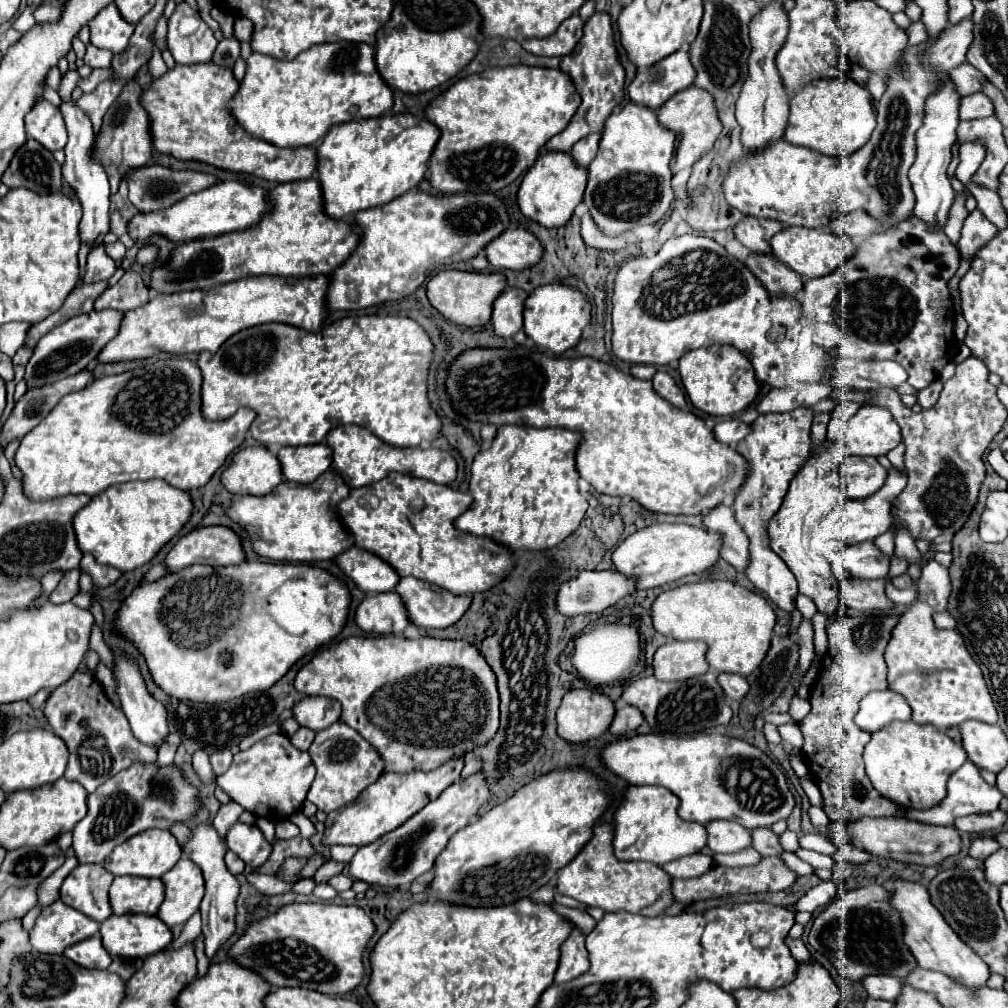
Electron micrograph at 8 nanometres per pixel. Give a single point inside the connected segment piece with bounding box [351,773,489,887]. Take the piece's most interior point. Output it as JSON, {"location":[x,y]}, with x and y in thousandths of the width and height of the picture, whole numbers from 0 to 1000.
{"location":[403,846]}

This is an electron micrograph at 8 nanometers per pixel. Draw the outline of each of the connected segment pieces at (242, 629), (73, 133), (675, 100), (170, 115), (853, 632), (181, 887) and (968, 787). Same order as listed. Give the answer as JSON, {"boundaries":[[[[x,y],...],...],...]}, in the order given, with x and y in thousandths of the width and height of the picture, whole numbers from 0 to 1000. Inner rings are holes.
{"boundaries":[[[[199,523],[193,525],[189,529],[186,529],[184,533],[180,533],[174,543],[168,547],[164,561],[168,564],[168,570],[152,576],[152,578],[142,578],[138,580],[120,600],[118,610],[116,610],[116,624],[120,626],[122,632],[130,634],[134,638],[134,642],[142,648],[146,662],[150,666],[152,676],[168,689],[176,691],[176,693],[189,693],[189,695],[199,695],[199,697],[215,697],[215,695],[227,695],[227,693],[235,693],[247,686],[263,686],[263,682],[271,682],[271,678],[275,678],[295,656],[299,656],[303,650],[314,646],[316,642],[320,642],[322,638],[326,638],[328,634],[332,634],[346,612],[346,600],[348,600],[348,588],[342,580],[342,576],[338,576],[336,572],[328,570],[326,566],[313,563],[313,561],[291,561],[291,559],[259,559],[259,557],[243,557],[243,545],[241,545],[241,537],[239,533],[229,525],[229,523]],[[253,608],[263,608],[267,610],[279,624],[273,626],[263,626],[263,624],[245,624],[245,614]]],[[[62,100],[61,112],[64,118],[64,126],[66,126],[66,134],[68,140],[64,144],[64,164],[63,164],[63,178],[70,184],[70,188],[74,189],[74,193],[78,195],[80,203],[82,203],[82,217],[80,217],[80,241],[90,241],[90,245],[94,245],[96,241],[102,239],[104,231],[108,229],[108,178],[104,178],[104,170],[100,170],[100,166],[96,166],[96,162],[92,162],[92,158],[88,158],[88,150],[92,150],[94,144],[94,134],[90,128],[90,120],[83,110],[80,110],[75,101]]],[[[689,84],[668,94],[652,110],[652,116],[654,116],[656,124],[660,124],[662,128],[666,128],[674,134],[674,146],[672,146],[672,152],[666,160],[668,172],[672,172],[680,166],[686,166],[689,160],[693,160],[699,152],[703,152],[707,148],[707,142],[715,134],[715,118],[711,118],[711,106],[707,104],[707,94],[703,94],[703,90],[695,90]]],[[[197,63],[197,64],[174,64],[174,68],[166,70],[160,78],[152,80],[148,90],[142,90],[140,104],[146,108],[150,116],[150,134],[152,148],[172,154],[176,158],[193,158],[203,160],[207,164],[227,168],[233,172],[249,172],[265,180],[285,182],[297,178],[309,178],[314,174],[314,150],[313,146],[295,146],[295,148],[277,148],[267,140],[251,138],[227,112],[227,102],[231,94],[237,90],[237,80],[231,74],[229,66],[215,66],[213,63]]],[[[850,610],[850,612],[832,612],[826,620],[820,622],[820,630],[822,630],[822,644],[814,654],[814,662],[813,668],[805,680],[805,707],[795,715],[795,725],[799,731],[799,739],[797,739],[797,753],[803,761],[805,771],[809,773],[811,781],[816,787],[816,795],[818,801],[816,805],[820,807],[820,811],[824,814],[850,814],[854,811],[876,811],[876,809],[890,809],[890,805],[894,805],[892,799],[888,799],[886,795],[878,793],[876,789],[872,789],[864,775],[858,769],[858,761],[856,761],[856,741],[862,737],[864,729],[856,723],[852,723],[846,717],[846,711],[852,705],[852,697],[858,689],[862,689],[864,686],[878,686],[880,684],[880,660],[876,656],[876,646],[878,640],[884,632],[884,624],[888,622],[890,612],[858,612],[858,610]]],[[[180,850],[176,858],[166,864],[160,874],[164,876],[164,894],[156,908],[168,918],[182,918],[201,892],[201,868],[199,862],[186,850]]],[[[959,755],[955,761],[951,761],[943,769],[941,779],[939,779],[939,791],[932,799],[928,799],[926,803],[920,803],[920,805],[910,805],[910,803],[896,805],[894,811],[908,813],[908,814],[914,814],[914,816],[926,816],[926,818],[945,818],[945,814],[951,813],[951,811],[965,809],[965,807],[983,807],[983,805],[991,803],[993,793],[995,793],[995,789],[991,787],[991,783],[979,779],[975,775],[973,767],[969,765],[969,761],[963,755]],[[912,811],[922,811],[922,813],[912,813]]]]}

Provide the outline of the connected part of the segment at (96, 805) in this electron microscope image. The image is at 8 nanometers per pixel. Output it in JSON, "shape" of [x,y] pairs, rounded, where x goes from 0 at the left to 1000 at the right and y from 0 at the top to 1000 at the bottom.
{"shape":[[[156,755],[152,757],[134,757],[132,761],[126,761],[124,765],[116,767],[112,773],[106,773],[100,781],[96,781],[94,787],[86,791],[88,805],[86,809],[74,818],[72,822],[72,842],[78,852],[78,856],[102,856],[102,852],[122,834],[128,830],[146,824],[146,822],[170,822],[172,816],[182,816],[184,813],[193,813],[195,807],[201,803],[199,787],[197,783],[188,777],[182,763],[178,759],[166,759],[158,761]]]}

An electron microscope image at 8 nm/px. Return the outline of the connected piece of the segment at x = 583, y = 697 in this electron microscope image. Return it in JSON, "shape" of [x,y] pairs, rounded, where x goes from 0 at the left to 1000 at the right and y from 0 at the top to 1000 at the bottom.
{"shape":[[[586,684],[564,686],[553,703],[553,729],[563,737],[594,733],[606,719],[610,699],[598,688]]]}

